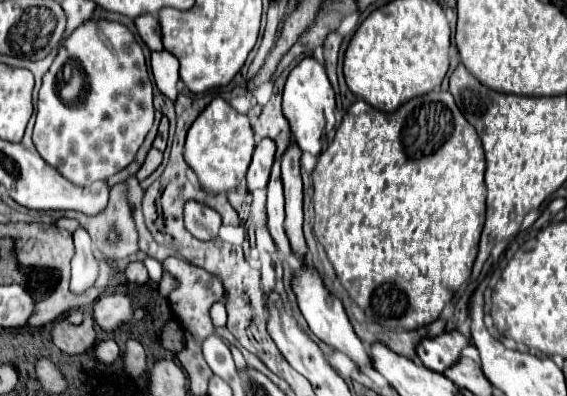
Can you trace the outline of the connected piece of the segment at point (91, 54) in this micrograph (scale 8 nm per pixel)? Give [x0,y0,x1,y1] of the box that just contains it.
[34,21,154,187]

